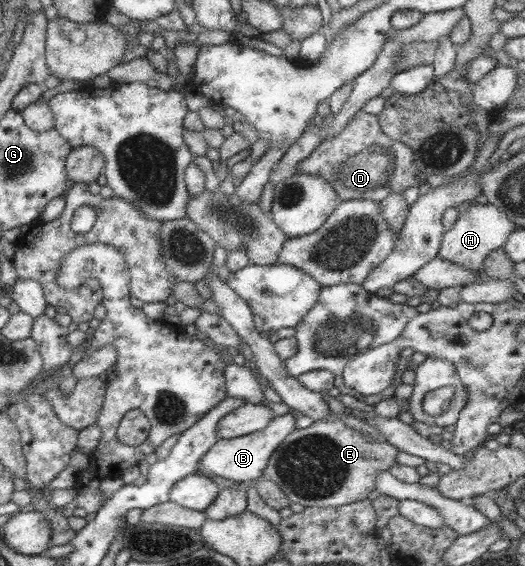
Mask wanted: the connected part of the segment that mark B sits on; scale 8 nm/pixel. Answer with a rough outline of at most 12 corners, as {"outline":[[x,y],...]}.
{"outline":[[293,411],[218,439],[197,473],[251,483],[295,429]]}

